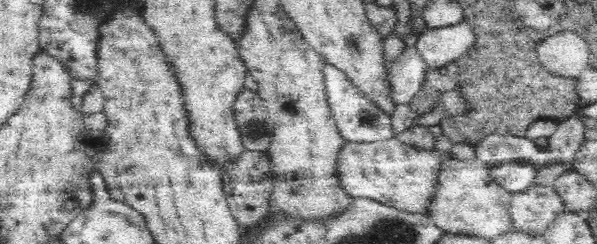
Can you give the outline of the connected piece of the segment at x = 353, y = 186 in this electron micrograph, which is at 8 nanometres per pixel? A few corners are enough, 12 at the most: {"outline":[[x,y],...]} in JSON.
{"outline":[[347,142],[353,197],[427,215],[442,156],[400,142]]}

